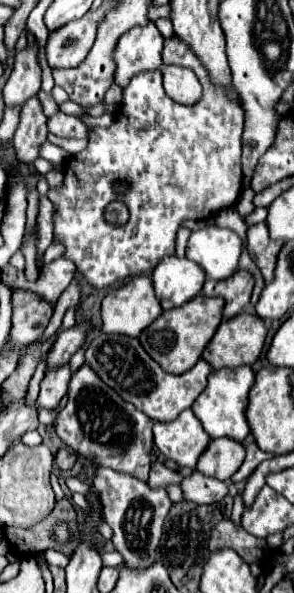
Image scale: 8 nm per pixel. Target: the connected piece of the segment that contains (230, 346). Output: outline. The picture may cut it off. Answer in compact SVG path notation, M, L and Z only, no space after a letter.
M242 312L220 324L202 358L214 370L252 366L264 348L264 340L266 328L262 318Z

